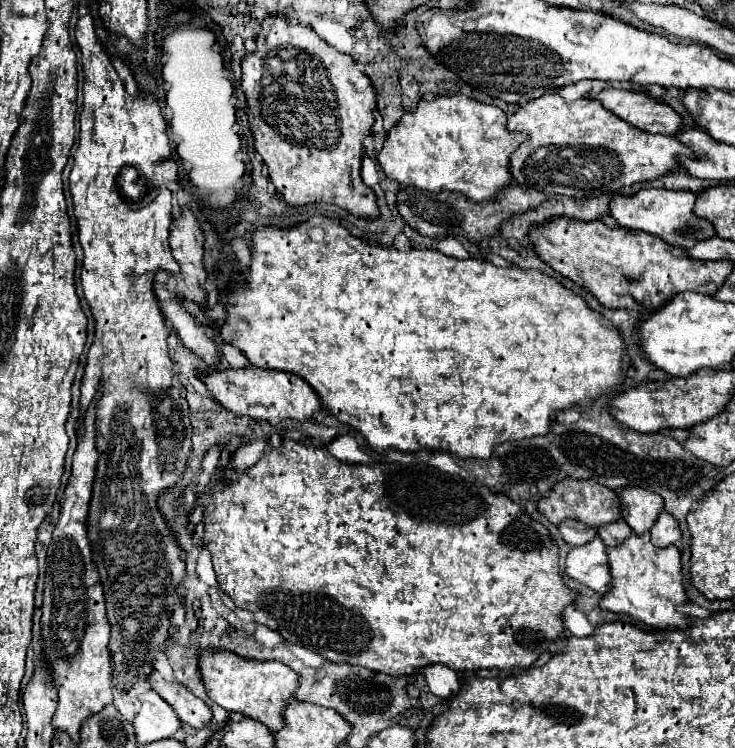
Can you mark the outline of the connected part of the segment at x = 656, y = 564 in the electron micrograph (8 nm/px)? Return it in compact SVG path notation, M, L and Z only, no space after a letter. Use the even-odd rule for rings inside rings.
M650 533L632 535L618 547L608 547L608 569L610 569L610 589L602 595L600 607L614 613L628 613L636 621L658 629L678 629L688 627L686 615L676 611L676 605L686 603L686 591L682 587L682 563L680 551L674 545L658 549L650 543Z

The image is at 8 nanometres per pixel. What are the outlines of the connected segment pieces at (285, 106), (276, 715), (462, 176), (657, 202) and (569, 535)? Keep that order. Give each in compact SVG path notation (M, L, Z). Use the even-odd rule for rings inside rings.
M268 15L262 23L256 51L242 57L242 89L248 99L254 147L268 165L270 179L286 203L306 205L324 201L348 209L358 217L378 217L376 195L360 177L360 151L364 137L370 135L374 123L372 109L376 107L376 91L350 55L336 51L304 25L290 25L286 17Z
M204 649L198 657L200 675L208 697L226 711L238 711L254 721L260 721L270 731L282 727L282 713L298 687L298 675L280 661L244 659L226 649Z
M440 95L434 99L420 99L416 109L406 113L386 135L382 149L376 153L382 171L386 177L402 183L414 185L424 191L458 191L464 193L472 201L488 201L494 199L496 193L512 183L508 161L514 149L526 139L526 133L510 133L506 129L506 113L496 105L478 103L464 95Z
M640 189L636 195L620 195L614 193L610 197L608 209L612 219L626 229L636 229L636 231L646 231L652 235L662 237L666 243L674 245L674 247L694 247L694 243L714 237L716 231L714 227L704 221L698 219L692 213L696 199L694 193L690 191L668 191L668 189Z
M562 521L558 525L558 531L562 535L562 539L570 545L570 547L576 547L576 545L582 545L582 543L588 543L596 537L596 529L580 523L580 521Z

